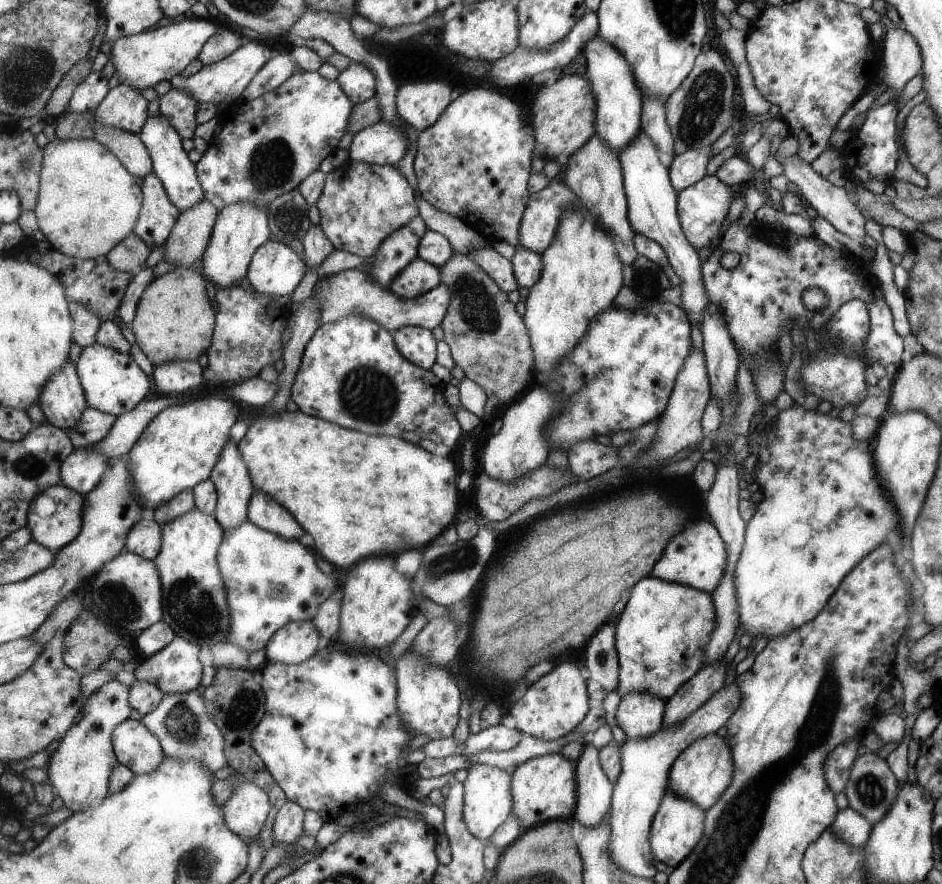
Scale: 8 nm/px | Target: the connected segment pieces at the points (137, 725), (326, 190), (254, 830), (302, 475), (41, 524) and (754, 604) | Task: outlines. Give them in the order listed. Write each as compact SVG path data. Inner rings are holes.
M125 720L113 730L113 746L119 763L133 774L149 774L159 768L162 756L159 740L141 721Z
M348 158L346 163L326 174L321 196L317 199L315 206L319 211L321 230L335 249L345 250L361 258L368 258L374 256L375 250L387 236L418 216L416 196L416 190L409 186L407 178L394 165L370 165Z
M251 782L237 783L233 794L221 806L225 826L237 836L256 838L269 810L267 794Z
M298 409L293 412L283 410L279 414L271 414L271 416L259 416L247 428L244 436L237 444L237 452L239 456L245 461L247 472L249 472L249 480L254 489L269 494L277 504L281 504L283 508L289 508L289 512L293 512L293 516L297 516L297 524L301 524L301 528L305 532L309 532L313 536L313 546L319 552L321 558L325 558L327 562L337 566L337 568L350 568L351 564L355 564L357 560L369 558L369 556L393 556L399 554L403 550L409 548L419 548L423 544L432 543L435 537L446 530L450 525L453 525L455 520L455 512L457 512L457 474L455 468L451 464L451 460L447 458L439 458L429 452L425 452L423 448L403 442L399 438L389 438L389 436L365 436L353 430L345 430L340 425L333 424L320 417L311 417L299 411Z
M63 483L56 484L37 495L30 507L27 524L33 535L33 541L54 551L59 551L73 542L81 534L83 528L85 498L86 496L67 488Z
M795 402L791 408L785 408L785 410L776 410L771 412L772 415L775 414L775 423L770 428L765 428L763 424L759 424L759 426L753 429L752 433L749 434L747 438L747 448L749 448L749 459L754 460L753 462L753 471L755 473L755 487L760 490L763 495L763 498L760 502L758 502L755 506L755 510L753 516L746 522L744 528L744 541L743 548L741 548L741 554L739 554L739 558L737 559L737 564L735 564L735 570L733 570L733 586L735 586L735 600L737 600L737 614L739 614L739 633L749 632L749 636L752 638L775 638L775 636L783 636L783 634L787 634L787 632L791 632L791 630L795 630L797 626L801 626L801 624L809 623L809 620L816 618L817 614L821 612L821 610L825 607L825 604L828 602L828 599L831 598L833 592L836 592L836 588L841 583L841 580L844 580L844 576L848 574L849 571L852 570L853 567L856 566L857 563L860 562L864 556L867 556L869 552L875 550L875 548L879 547L881 542L883 542L883 538L885 538L885 532L889 530L889 532L895 532L897 524L900 523L900 517L897 516L896 509L893 508L893 504L889 502L889 496L885 496L885 490L881 488L880 478L877 477L876 466L873 464L872 452L869 452L867 442L863 440L863 442L857 442L857 440L853 440L853 432L851 429L851 422L845 422L845 420L841 420L840 418L835 418L829 416L829 414L817 412L816 410L805 410L800 402Z

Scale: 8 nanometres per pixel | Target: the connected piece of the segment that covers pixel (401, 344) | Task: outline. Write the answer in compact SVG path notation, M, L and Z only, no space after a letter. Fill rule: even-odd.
M404 326L392 332L393 342L405 360L430 369L435 362L435 338L429 329Z

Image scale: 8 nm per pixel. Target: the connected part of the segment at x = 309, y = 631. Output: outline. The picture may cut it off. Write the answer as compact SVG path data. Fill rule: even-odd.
M297 620L285 624L272 635L265 649L266 662L299 664L317 650L319 632L311 620Z

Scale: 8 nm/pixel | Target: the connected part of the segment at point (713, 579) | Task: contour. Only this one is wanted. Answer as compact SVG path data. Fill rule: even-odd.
M704 516L702 520L689 524L689 528L685 528L683 532L677 532L673 540L665 544L663 554L653 564L651 576L710 593L713 588L717 587L717 584L720 584L721 576L724 576L728 553L725 552L723 541L716 526L713 526Z

